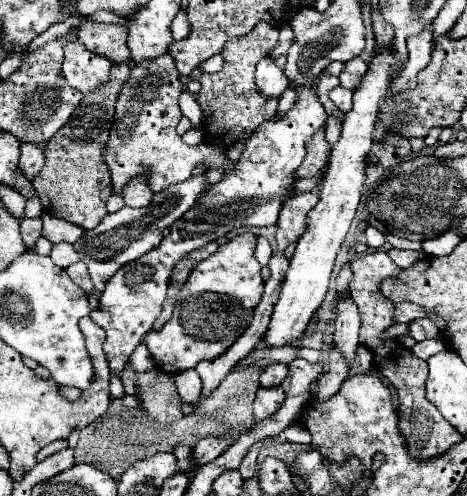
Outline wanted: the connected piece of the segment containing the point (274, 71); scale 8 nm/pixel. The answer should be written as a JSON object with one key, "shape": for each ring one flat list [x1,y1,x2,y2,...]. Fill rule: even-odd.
{"shape":[[270,56,262,58,256,64,256,86,266,96,280,96,288,88,288,80,284,72,276,66,276,62]]}

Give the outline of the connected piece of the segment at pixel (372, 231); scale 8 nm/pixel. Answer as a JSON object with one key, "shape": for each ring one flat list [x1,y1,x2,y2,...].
{"shape":[[368,226,366,228,366,246,368,248,380,248,382,244,384,244,384,236,374,226]]}

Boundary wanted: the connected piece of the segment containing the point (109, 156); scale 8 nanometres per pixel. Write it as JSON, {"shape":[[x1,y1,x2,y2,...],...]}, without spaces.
{"shape":[[170,54,142,60,140,64,130,68,128,82,118,94,110,140,104,148,106,164,112,174,112,196,106,202,108,212,118,212,120,208,124,208,120,192,130,182,130,178,142,172,148,172,148,184,152,192,162,192,172,184,188,180,194,166,200,162,206,162,210,168,218,168,224,172,230,172,234,168,234,162,226,162,226,152,220,152,220,148,212,148,204,141,196,146,186,146,182,142,176,132,176,126,182,118,178,106,182,90,184,84,178,80,178,70]]}

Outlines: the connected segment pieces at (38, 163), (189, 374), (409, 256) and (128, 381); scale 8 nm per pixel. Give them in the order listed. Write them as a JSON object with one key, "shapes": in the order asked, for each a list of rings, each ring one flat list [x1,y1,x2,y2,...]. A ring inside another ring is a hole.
{"shapes":[[[22,144,20,146,20,160,18,160,18,172,26,178,26,180,34,180,36,174,42,170,44,166,44,152,40,146,36,144]],[[194,368,176,374,174,384,178,388,182,402,186,402,186,404,198,402,200,394,202,394,202,380]],[[390,248,388,250,388,256,392,258,392,262,400,268,408,268,412,266,416,260,420,260,420,252,410,252,410,250,396,250,396,248]],[[126,366,124,372,122,372,122,384,124,384,126,394,136,394,136,392,138,392,138,378,136,378,136,374,130,370,130,366]]]}

